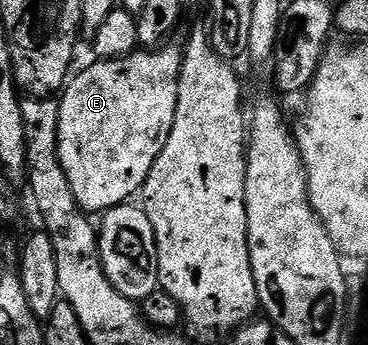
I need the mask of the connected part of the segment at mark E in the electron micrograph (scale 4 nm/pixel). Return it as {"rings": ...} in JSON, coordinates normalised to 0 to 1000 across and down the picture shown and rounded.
{"rings":[[[438,133],[424,145],[375,145],[351,154],[345,162],[326,162],[310,174],[266,171],[264,186],[245,197],[231,197],[220,212],[201,217],[179,241],[160,278],[166,316],[160,319],[160,470],[182,504],[182,528],[193,528],[193,562],[204,562],[204,586],[217,597],[223,614],[234,620],[283,620],[293,603],[307,603],[318,591],[337,591],[359,583],[394,539],[394,522],[410,504],[410,481],[432,458],[443,423],[459,409],[459,391],[476,354],[476,319],[481,316],[481,275],[486,272],[486,214],[492,212],[495,142]]]}

